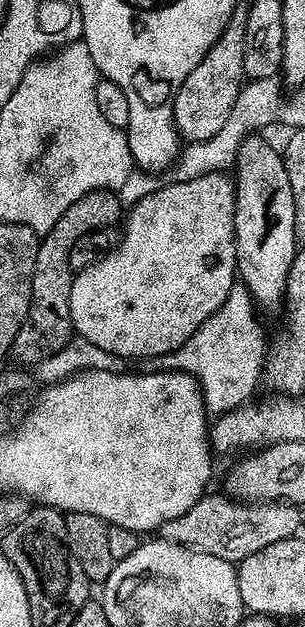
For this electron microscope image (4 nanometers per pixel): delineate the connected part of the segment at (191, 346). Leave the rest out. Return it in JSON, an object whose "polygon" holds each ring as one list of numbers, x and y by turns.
{"polygon":[[235,284,224,304,204,324,190,337,178,350,173,350,171,354,161,354,158,358,149,359,150,370,183,370,190,374,198,382,198,387,202,389,202,399,207,411,211,415,217,416,225,414,227,410,234,410,238,406,245,406,251,401,254,389,258,386,259,378,264,372,264,359,268,354,268,342,262,339,262,322,254,315,256,303,254,297,248,292,248,288,241,284]]}

